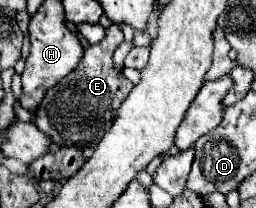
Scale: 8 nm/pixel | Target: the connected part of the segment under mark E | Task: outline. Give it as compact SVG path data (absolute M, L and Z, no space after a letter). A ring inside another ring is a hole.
M110 25L100 43L84 49L78 67L60 79L46 91L42 103L36 109L36 127L60 145L60 147L94 147L104 133L112 127L120 103L128 97L132 83L120 75L112 65L112 53L124 41L124 33L118 25Z

